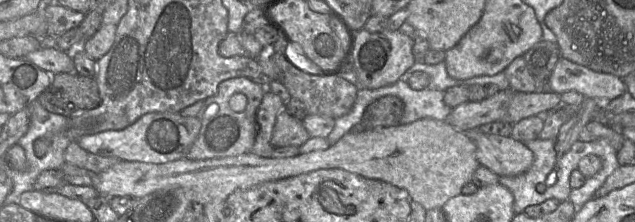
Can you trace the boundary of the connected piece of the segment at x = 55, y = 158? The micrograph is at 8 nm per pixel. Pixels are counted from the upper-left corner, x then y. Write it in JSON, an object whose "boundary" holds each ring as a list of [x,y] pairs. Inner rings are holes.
{"boundary":[[[37,100],[28,104],[27,109],[30,125],[18,145],[25,151],[28,169],[61,170],[65,150],[72,142],[66,135],[69,118],[46,111]]]}

